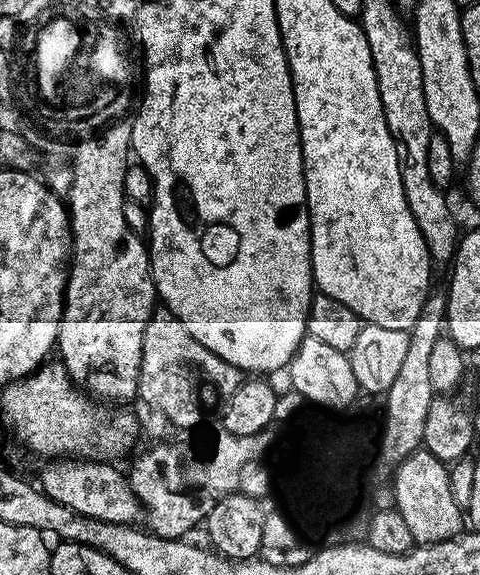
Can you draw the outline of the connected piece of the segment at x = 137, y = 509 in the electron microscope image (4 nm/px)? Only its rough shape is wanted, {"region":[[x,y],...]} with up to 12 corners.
{"region":[[46,465],[40,490],[74,513],[134,526],[142,505],[118,466]]}

